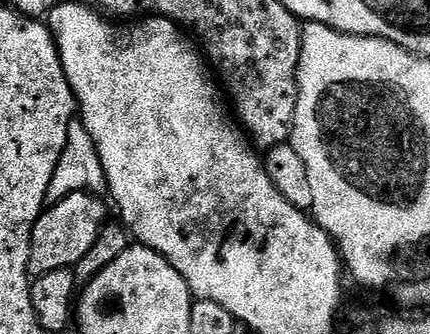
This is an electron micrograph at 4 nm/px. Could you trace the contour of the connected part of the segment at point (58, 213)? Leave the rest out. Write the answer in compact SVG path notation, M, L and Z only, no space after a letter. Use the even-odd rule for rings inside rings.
M86 192L71 193L71 197L63 197L63 201L46 206L31 237L31 253L29 254L29 273L36 277L43 273L51 273L51 269L76 268L77 263L95 245L99 233L106 225L104 198Z

